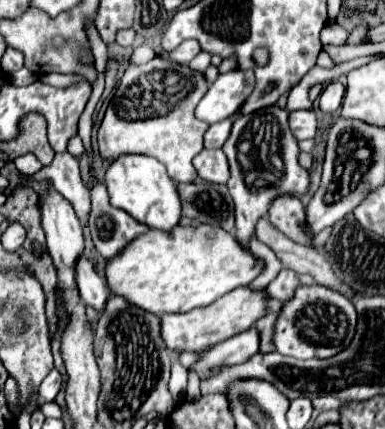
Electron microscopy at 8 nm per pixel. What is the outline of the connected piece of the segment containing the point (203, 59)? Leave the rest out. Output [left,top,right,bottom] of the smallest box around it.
[189,51,211,71]

